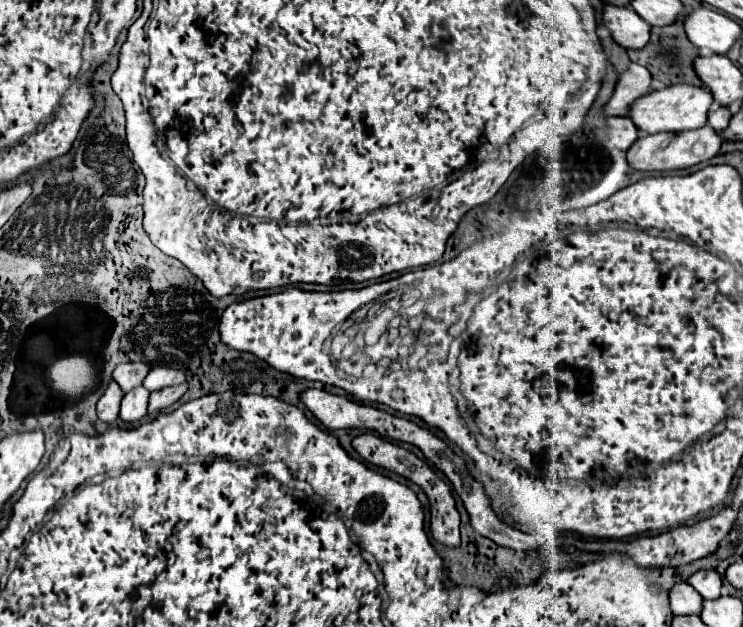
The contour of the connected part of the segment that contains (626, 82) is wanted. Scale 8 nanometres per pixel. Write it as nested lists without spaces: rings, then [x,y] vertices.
[[[631,63],[627,71],[619,75],[615,93],[605,105],[605,113],[625,117],[631,113],[631,105],[635,103],[635,99],[645,97],[649,91],[651,91],[651,73],[645,67]]]

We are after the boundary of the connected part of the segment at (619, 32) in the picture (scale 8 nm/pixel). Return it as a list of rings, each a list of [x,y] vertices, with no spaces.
[[[605,5],[603,25],[611,31],[613,39],[625,49],[641,49],[649,41],[649,25],[631,7]]]

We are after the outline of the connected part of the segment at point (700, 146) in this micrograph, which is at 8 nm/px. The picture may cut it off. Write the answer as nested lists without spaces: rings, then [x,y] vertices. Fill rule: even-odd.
[[[709,125],[693,131],[681,131],[681,133],[657,133],[657,135],[641,135],[629,149],[627,149],[627,161],[637,171],[671,171],[671,169],[687,169],[695,163],[709,161],[721,151],[723,139],[715,129]]]

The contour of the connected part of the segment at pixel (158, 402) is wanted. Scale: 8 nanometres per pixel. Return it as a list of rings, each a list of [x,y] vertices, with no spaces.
[[[185,383],[175,385],[175,387],[167,387],[167,389],[153,391],[149,395],[149,409],[147,409],[147,413],[159,413],[159,411],[171,407],[185,391],[187,391],[187,385]]]

